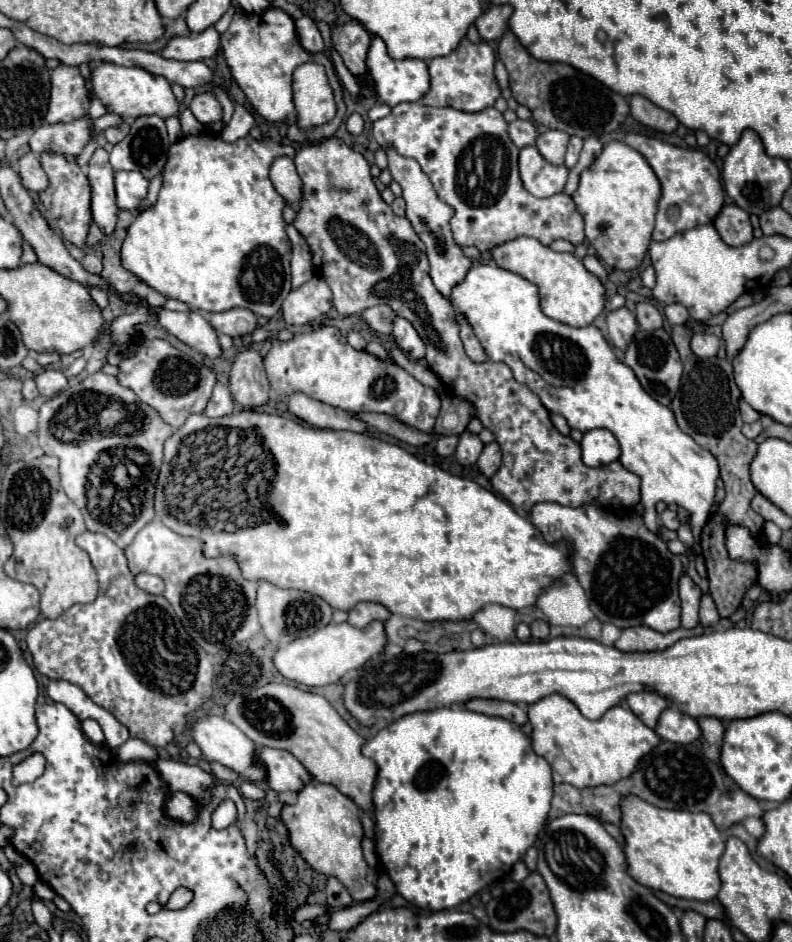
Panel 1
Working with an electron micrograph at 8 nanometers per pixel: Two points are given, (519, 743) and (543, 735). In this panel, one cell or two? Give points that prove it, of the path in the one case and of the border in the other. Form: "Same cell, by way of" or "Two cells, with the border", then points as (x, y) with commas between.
Two cells, with the border (531, 736), (533, 749), (540, 756), (546, 758), (546, 760), (550, 763), (553, 781), (555, 782), (555, 784)

